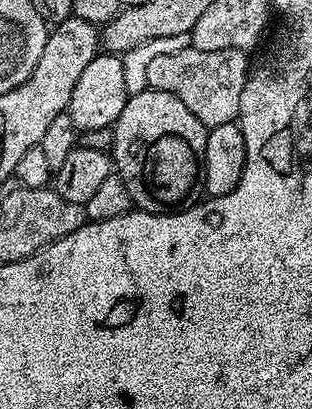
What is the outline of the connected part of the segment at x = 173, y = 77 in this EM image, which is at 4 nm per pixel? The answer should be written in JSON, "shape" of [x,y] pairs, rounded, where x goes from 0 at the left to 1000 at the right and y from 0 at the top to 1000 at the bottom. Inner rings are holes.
{"shape":[[[596,112],[558,130],[519,130],[468,159],[468,198],[490,222],[545,227],[647,296],[670,315],[699,306],[760,298],[776,247],[776,218],[795,196],[798,137],[763,120],[699,120],[651,125],[622,112]]]}

